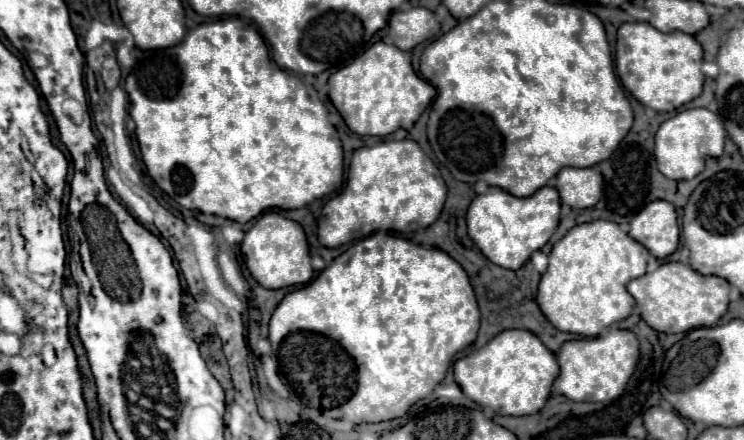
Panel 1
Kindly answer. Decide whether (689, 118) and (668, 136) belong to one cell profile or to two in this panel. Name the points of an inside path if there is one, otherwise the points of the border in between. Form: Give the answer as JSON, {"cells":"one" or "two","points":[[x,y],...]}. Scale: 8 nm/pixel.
{"cells":"one","points":[[686,130]]}

